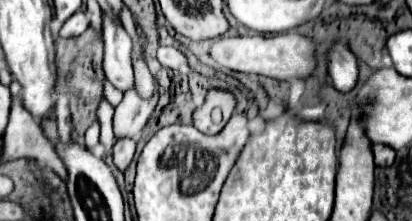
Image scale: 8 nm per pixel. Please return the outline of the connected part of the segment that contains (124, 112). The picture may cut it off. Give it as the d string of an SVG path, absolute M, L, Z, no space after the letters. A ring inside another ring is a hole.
M130 89L128 93L124 93L124 99L114 113L114 135L118 139L120 137L136 139L144 129L148 117L152 115L154 107L156 107L156 97L150 101L142 101L136 89Z

